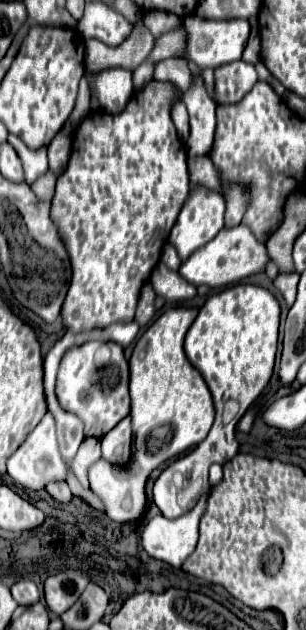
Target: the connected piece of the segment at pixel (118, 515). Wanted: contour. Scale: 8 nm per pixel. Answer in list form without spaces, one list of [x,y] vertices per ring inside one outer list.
[[[175,307],[165,311],[137,341],[133,355],[131,355],[131,419],[133,419],[133,455],[125,467],[113,467],[113,463],[99,459],[89,467],[89,485],[91,491],[103,501],[105,515],[111,521],[127,523],[137,521],[143,515],[145,509],[145,481],[153,469],[157,469],[167,459],[173,459],[181,455],[187,449],[197,447],[209,433],[213,425],[213,401],[207,385],[203,383],[201,373],[189,363],[185,351],[183,351],[183,339],[191,327],[191,323],[197,317],[197,309],[185,309]]]

